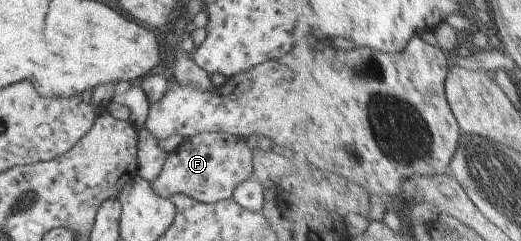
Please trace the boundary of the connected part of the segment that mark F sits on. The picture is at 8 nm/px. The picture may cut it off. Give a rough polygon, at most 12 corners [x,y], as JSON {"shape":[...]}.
{"shape":[[226,132],[183,139],[148,183],[161,198],[230,200],[251,149]]}

